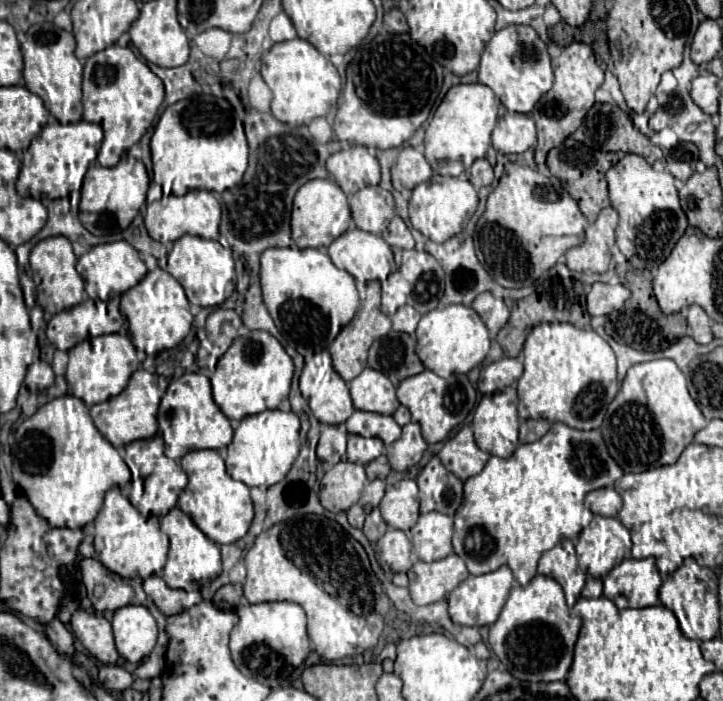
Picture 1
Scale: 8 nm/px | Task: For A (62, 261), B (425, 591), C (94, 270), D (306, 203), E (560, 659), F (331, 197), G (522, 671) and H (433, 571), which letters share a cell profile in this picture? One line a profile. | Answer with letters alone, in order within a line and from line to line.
A
B H
C
D F
E G

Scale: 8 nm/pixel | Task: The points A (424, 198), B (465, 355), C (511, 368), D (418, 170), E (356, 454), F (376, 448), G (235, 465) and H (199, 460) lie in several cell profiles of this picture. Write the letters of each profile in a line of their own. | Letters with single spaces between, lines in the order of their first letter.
A
B
C
D
E F
G
H

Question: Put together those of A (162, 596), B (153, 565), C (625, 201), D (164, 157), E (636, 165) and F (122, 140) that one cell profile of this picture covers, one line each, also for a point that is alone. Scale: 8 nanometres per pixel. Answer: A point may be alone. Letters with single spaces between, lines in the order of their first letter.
A
B
C E
D
F

